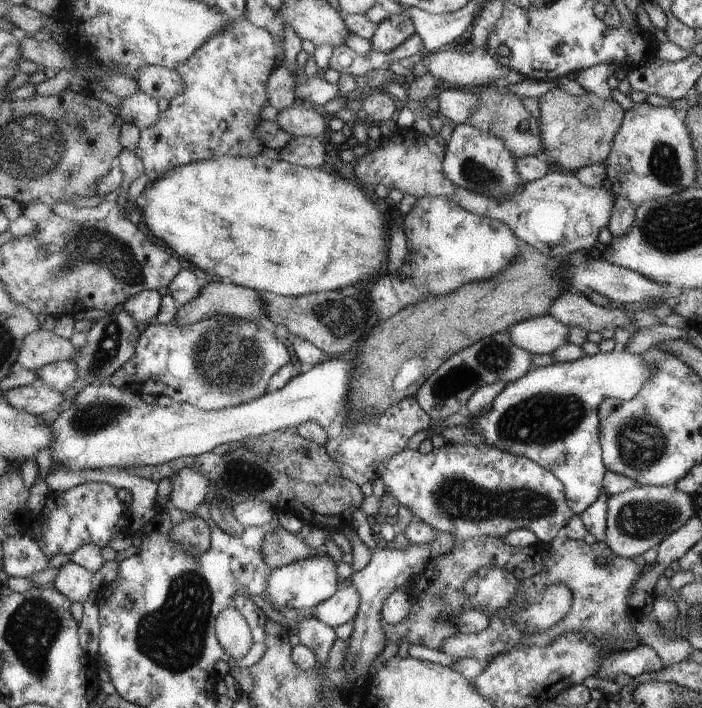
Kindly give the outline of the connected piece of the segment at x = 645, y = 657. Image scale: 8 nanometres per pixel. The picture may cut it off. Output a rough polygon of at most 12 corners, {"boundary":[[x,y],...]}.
{"boundary":[[640,644],[606,656],[597,677],[615,681],[666,667]]}

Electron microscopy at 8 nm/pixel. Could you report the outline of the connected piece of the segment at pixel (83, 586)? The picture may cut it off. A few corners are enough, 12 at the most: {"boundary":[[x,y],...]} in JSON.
{"boundary":[[78,563],[58,568],[54,588],[72,602],[86,602],[94,572]]}

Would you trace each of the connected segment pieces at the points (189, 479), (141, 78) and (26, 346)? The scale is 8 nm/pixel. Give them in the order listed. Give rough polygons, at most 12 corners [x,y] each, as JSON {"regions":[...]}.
{"regions":[[[192,468],[172,476],[171,505],[192,514],[211,497]],[[145,66],[136,76],[148,96],[172,100],[184,92],[175,69]],[[44,329],[29,334],[17,356],[25,369],[72,361],[77,348]]]}

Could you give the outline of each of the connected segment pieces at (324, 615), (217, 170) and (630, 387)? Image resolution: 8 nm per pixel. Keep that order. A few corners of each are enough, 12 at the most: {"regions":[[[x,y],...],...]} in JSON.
{"regions":[[[356,586],[338,589],[313,607],[314,616],[336,628],[357,615]],[[264,156],[174,168],[142,221],[259,293],[365,287],[384,214]],[[612,351],[506,383],[446,442],[533,460],[584,512],[607,468],[597,408],[656,366]]]}

